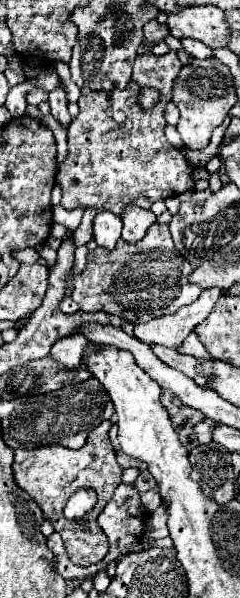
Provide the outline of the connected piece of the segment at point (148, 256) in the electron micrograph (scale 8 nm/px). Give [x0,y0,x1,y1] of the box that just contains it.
[72,223,202,323]

